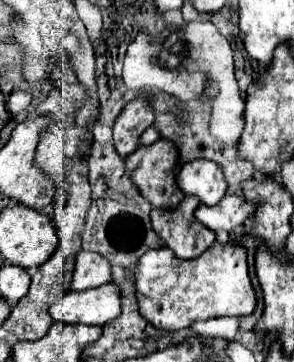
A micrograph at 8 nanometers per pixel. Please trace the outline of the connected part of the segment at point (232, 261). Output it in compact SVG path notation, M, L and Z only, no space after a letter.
M214 243L200 259L180 261L168 247L144 253L136 267L136 299L140 315L156 329L178 331L214 317L242 317L256 307L256 295L248 277L246 249L240 245Z

